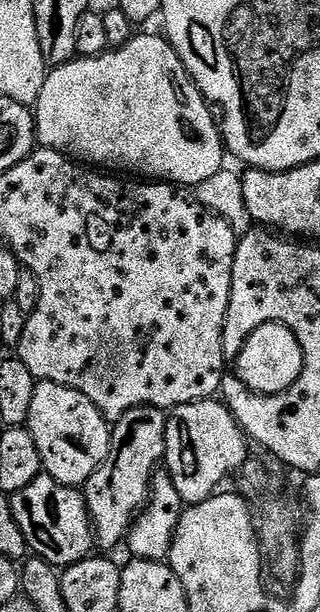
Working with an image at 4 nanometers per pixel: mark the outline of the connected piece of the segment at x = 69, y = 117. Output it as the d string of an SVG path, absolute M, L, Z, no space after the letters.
M143 33L140 37L139 34L132 36L131 40L126 41L124 45L101 53L98 57L76 56L74 59L66 61L64 65L54 66L48 72L45 87L41 87L41 95L35 100L33 106L35 136L42 148L52 149L65 157L72 158L79 163L86 163L91 167L102 167L107 171L118 171L123 175L142 175L155 183L174 183L180 187L198 187L201 183L205 183L205 179L209 179L209 175L217 175L217 171L224 168L225 142L220 126L217 124L216 114L214 117L211 112L213 112L212 106L207 98L203 96L203 92L195 86L195 80L192 79L187 68L181 63L181 59L171 42L167 40L166 36L154 37L151 33Z

